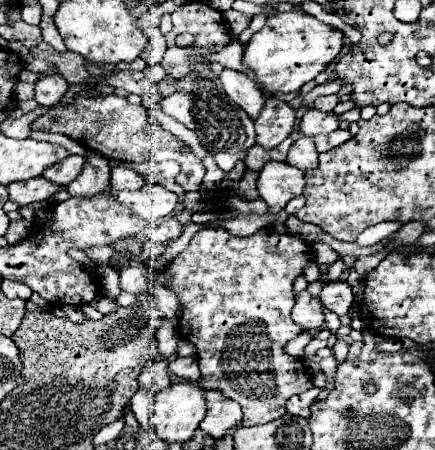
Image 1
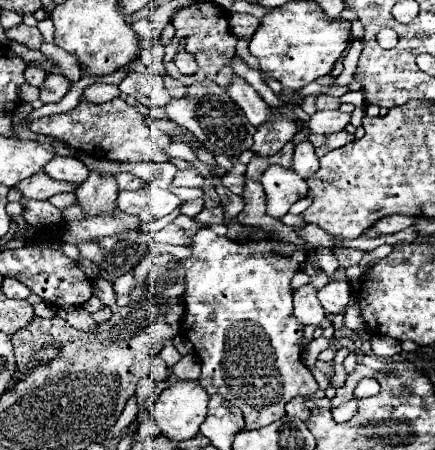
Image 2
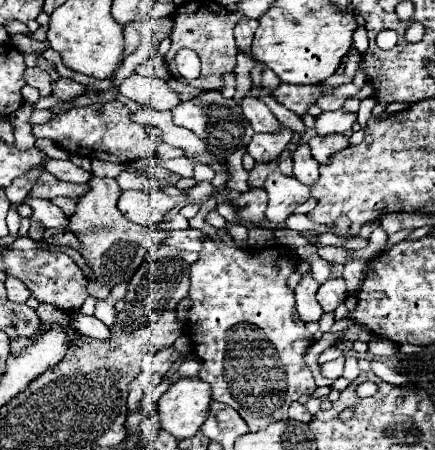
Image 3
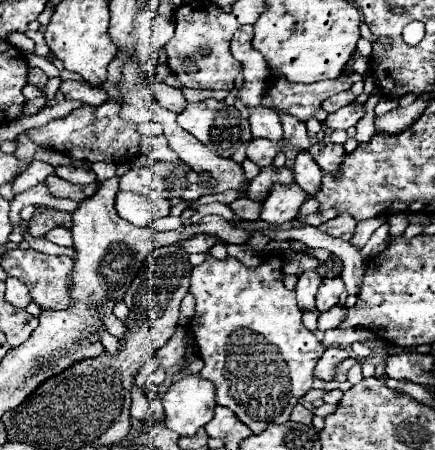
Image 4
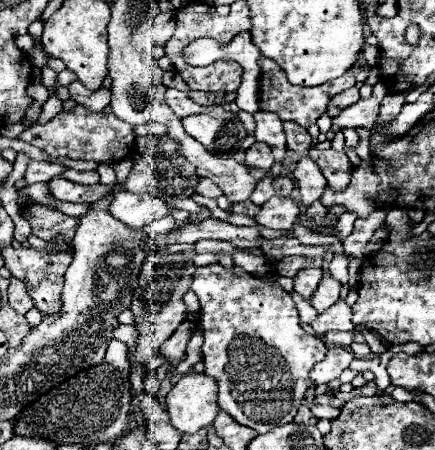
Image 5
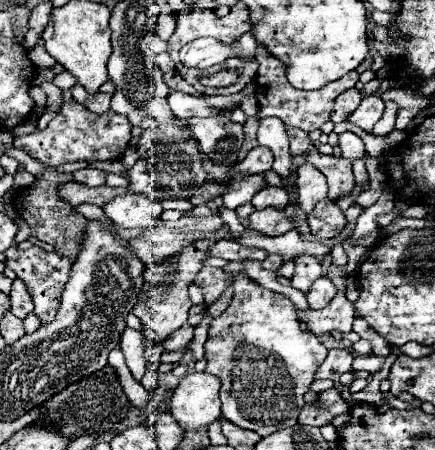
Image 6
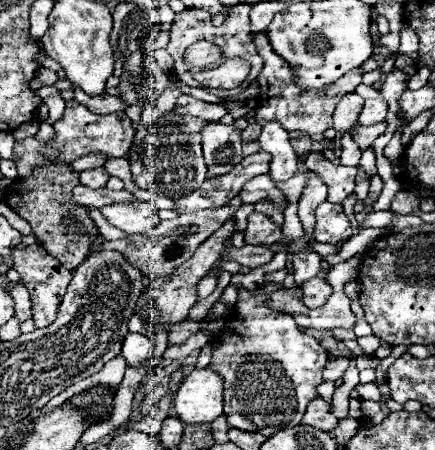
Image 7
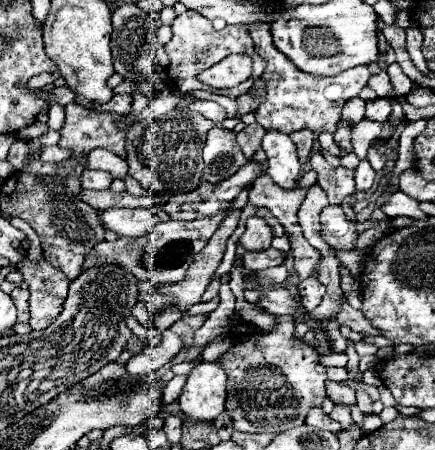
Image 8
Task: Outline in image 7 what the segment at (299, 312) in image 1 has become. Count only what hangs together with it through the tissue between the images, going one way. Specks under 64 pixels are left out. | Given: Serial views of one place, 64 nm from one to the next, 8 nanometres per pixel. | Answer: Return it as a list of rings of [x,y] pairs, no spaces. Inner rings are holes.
[[[302,248],[302,250],[298,250],[298,254],[294,254],[292,266],[294,266],[294,282],[296,282],[296,286],[302,286],[304,280],[316,278],[320,274],[322,256],[310,248]]]

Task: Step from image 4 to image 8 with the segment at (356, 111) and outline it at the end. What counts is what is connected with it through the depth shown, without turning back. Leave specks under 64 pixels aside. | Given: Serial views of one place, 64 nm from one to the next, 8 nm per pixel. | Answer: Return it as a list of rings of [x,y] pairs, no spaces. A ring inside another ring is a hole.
[[[374,98],[374,100],[366,102],[366,116],[364,118],[376,120],[376,122],[386,122],[390,112],[392,112],[392,106],[384,98]]]

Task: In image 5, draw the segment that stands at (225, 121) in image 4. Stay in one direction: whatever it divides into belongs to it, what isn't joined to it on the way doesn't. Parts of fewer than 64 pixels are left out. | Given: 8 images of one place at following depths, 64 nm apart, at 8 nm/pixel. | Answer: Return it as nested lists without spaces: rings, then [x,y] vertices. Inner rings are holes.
[[[218,104],[206,106],[200,114],[182,118],[182,126],[190,136],[194,136],[214,154],[238,152],[244,138],[248,136],[240,118],[232,110],[226,110]]]

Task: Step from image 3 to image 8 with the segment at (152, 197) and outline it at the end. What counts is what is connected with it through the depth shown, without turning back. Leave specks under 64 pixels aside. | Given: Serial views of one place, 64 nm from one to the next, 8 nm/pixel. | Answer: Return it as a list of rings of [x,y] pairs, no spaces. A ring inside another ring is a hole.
[[[108,208],[100,218],[108,230],[130,238],[148,234],[158,222],[152,208]]]

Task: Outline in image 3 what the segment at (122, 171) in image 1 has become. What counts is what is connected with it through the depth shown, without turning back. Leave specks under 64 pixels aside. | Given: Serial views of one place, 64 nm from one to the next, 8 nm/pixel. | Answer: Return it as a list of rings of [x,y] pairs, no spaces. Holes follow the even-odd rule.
[[[122,172],[118,176],[118,184],[122,190],[144,190],[144,192],[154,192],[158,188],[158,182],[152,178],[146,178],[138,172]]]

